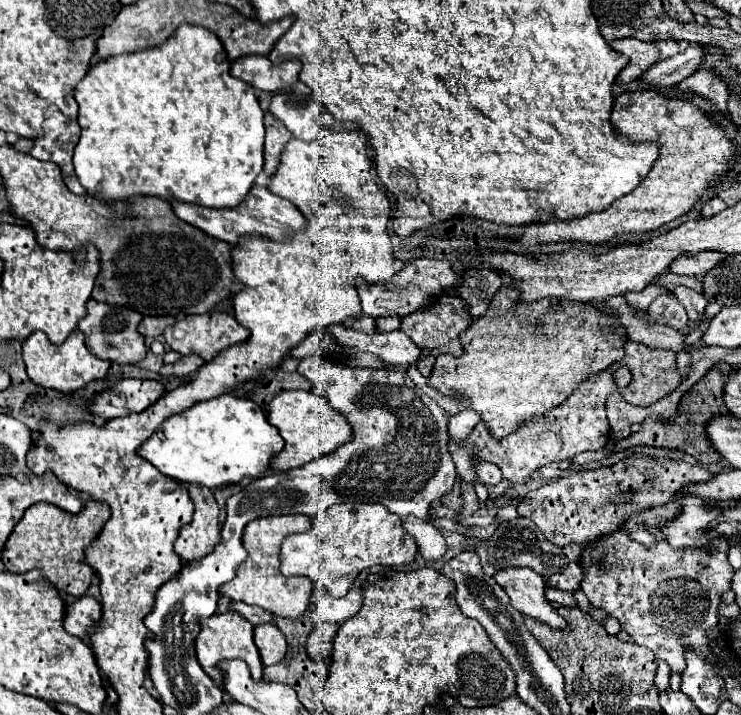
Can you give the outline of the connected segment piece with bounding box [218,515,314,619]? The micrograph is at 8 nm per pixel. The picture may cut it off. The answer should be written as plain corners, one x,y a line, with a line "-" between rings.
280,515
280,517
260,517
250,521
244,527
242,543
248,551
248,559
236,567
236,577
230,583
224,583
218,591
220,595
230,597
232,601
242,601
248,605
262,607
272,615
298,619
308,611
312,599
312,581
310,579
284,579
280,573
280,543
290,533
308,531
312,519
306,515

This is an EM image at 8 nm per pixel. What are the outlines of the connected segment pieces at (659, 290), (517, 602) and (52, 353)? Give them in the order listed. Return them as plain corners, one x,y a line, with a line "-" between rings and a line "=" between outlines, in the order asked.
652,283
652,285
648,285
646,289
642,289
640,293
626,293
624,299
626,299
626,303
628,303
632,309
642,309
642,311
646,311
656,297
666,295
666,293
668,293
668,289
=
510,567
508,571
498,571
496,581
508,593
512,607
522,615
534,617
540,623
546,623
560,631
568,629
566,619
560,617
548,603
544,595
544,579
536,571
524,567
=
74,329
62,345
52,345
44,333
34,331
22,343
22,357
26,363
26,373
36,385
54,389
60,393
74,393
76,389
84,387
92,379
104,379
110,369
108,361
98,359
94,353
88,351
88,347
84,343
84,333
78,329

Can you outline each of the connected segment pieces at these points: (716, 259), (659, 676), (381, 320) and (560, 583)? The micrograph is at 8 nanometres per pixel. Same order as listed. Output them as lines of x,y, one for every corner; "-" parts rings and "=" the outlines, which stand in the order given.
702,251
696,255
682,255
672,263
670,271
676,275
706,275
706,271
714,269
720,261
724,261
724,253
712,253
712,251
=
660,661
658,663
658,671
656,671
656,687
658,689
668,689
670,687
668,685
668,677
670,677
670,667
664,661
=
378,317
376,319
376,331
394,331
394,329
400,329
400,323
402,319
400,317
=
570,563
570,565
566,567
566,571
546,577
546,585
552,587
552,589
560,589
560,591
574,593
574,591
580,589
582,579
584,579
584,571
582,571
580,563

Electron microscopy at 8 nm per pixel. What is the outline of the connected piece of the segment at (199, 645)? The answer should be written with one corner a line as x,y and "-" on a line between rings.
226,611
220,615
210,615
200,619
200,633
194,641
196,645
196,659
202,665
202,669
216,681
220,683
220,671
216,669
216,665
220,661
226,659
244,659
248,663
248,669
252,673
254,679
262,679
262,663
260,663
260,655
258,655
258,647
254,645
254,625
250,621
246,621
240,613
236,611

